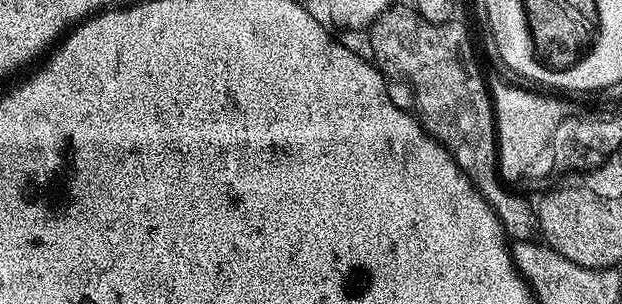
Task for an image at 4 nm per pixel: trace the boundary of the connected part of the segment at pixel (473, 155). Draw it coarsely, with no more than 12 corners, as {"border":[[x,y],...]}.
{"border":[[458,23],[371,27],[422,127],[534,240],[535,205],[500,175],[488,80]]}

